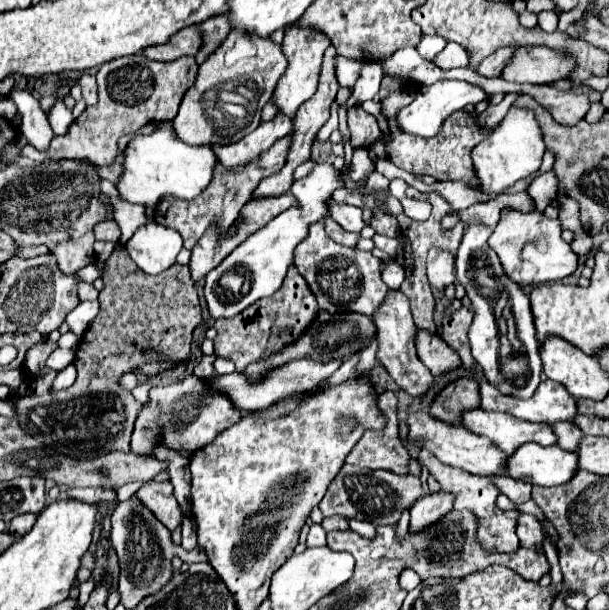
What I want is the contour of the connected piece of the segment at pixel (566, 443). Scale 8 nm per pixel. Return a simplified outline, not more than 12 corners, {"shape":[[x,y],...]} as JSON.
{"shape":[[572,422],[552,424],[562,450],[574,452],[582,432]]}

